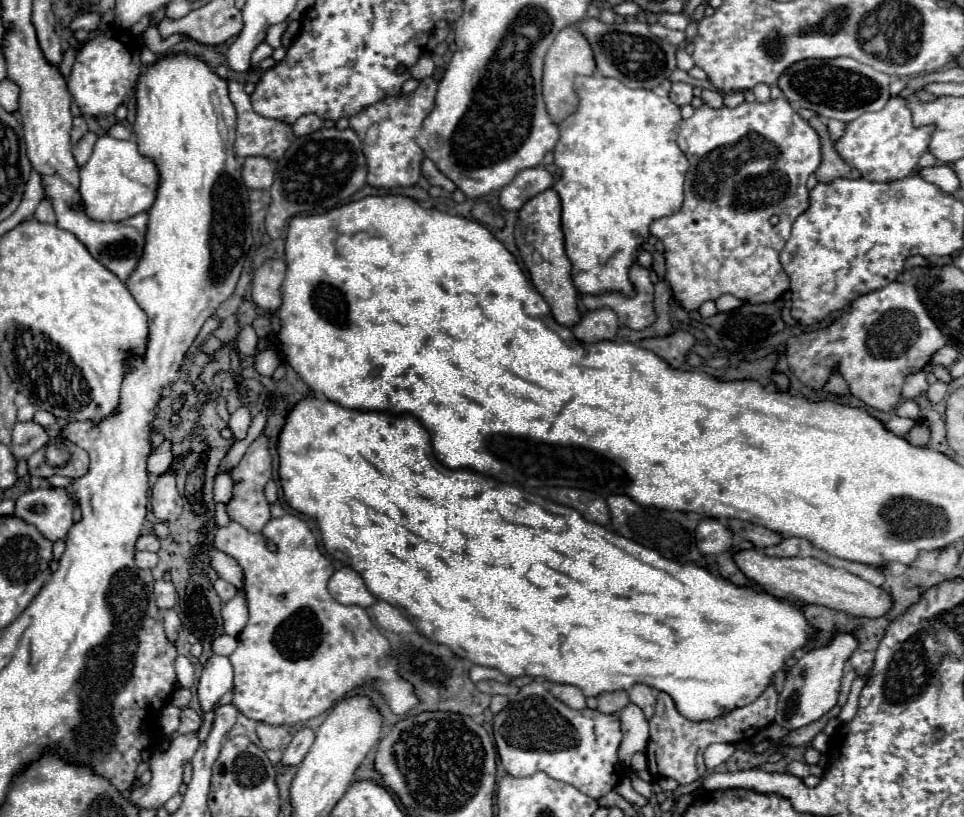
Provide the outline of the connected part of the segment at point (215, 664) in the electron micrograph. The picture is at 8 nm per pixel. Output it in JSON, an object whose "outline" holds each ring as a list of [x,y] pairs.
{"outline":[[[212,655],[204,665],[200,683],[198,683],[198,697],[204,711],[212,709],[218,699],[232,689],[232,665],[228,657]]]}

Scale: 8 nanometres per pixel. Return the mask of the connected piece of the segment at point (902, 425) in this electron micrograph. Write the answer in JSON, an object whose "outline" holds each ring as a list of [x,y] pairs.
{"outline":[[[894,415],[894,417],[886,423],[886,429],[892,431],[892,433],[896,433],[896,435],[900,435],[900,437],[904,437],[914,425],[916,425],[916,421],[912,421],[912,419],[902,419],[902,417],[896,417],[896,415]]]}

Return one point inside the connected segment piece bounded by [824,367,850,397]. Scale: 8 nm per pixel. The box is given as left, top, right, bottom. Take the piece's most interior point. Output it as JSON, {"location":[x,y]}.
{"location":[836,385]}

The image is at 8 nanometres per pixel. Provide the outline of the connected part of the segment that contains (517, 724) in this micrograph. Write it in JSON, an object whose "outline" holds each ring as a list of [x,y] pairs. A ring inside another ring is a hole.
{"outline":[[[532,681],[530,685],[522,687],[516,697],[510,699],[506,709],[494,715],[494,739],[498,747],[500,761],[504,769],[512,777],[528,777],[538,771],[546,773],[552,779],[564,781],[582,793],[598,799],[614,789],[614,785],[624,777],[626,769],[618,759],[618,745],[622,741],[620,733],[620,715],[618,713],[600,713],[598,709],[572,709],[552,697],[544,681]]]}

